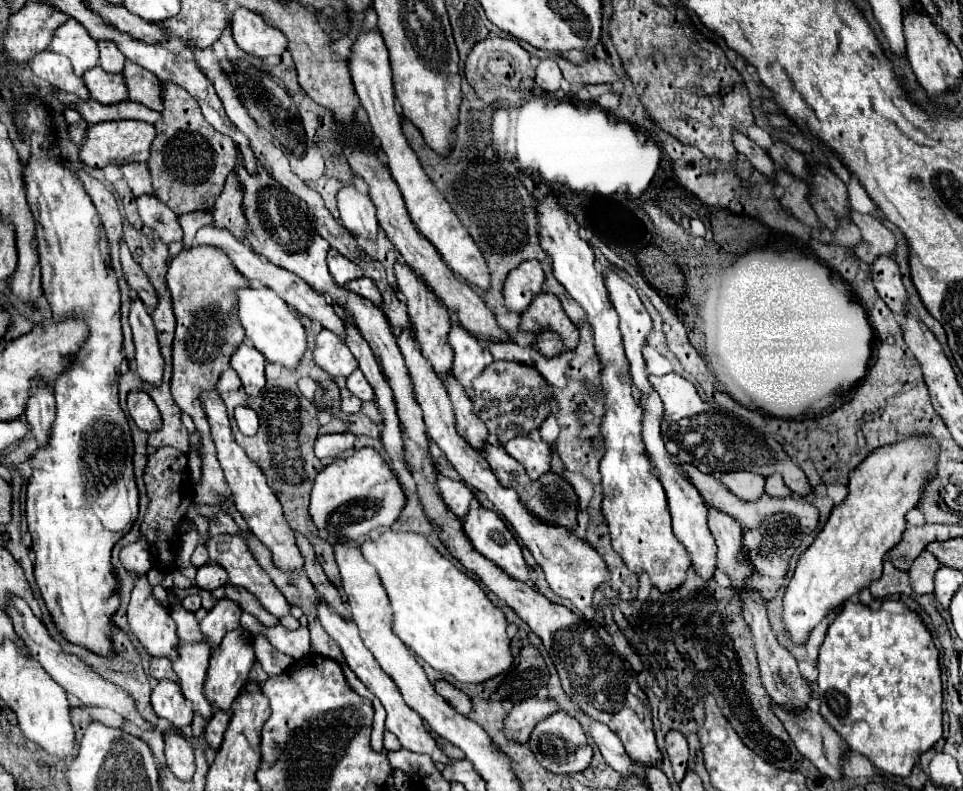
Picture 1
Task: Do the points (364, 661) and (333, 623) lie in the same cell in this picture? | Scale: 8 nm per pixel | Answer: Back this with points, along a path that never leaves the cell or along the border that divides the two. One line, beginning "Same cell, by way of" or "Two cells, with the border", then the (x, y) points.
Same cell, by way of (357, 643)

